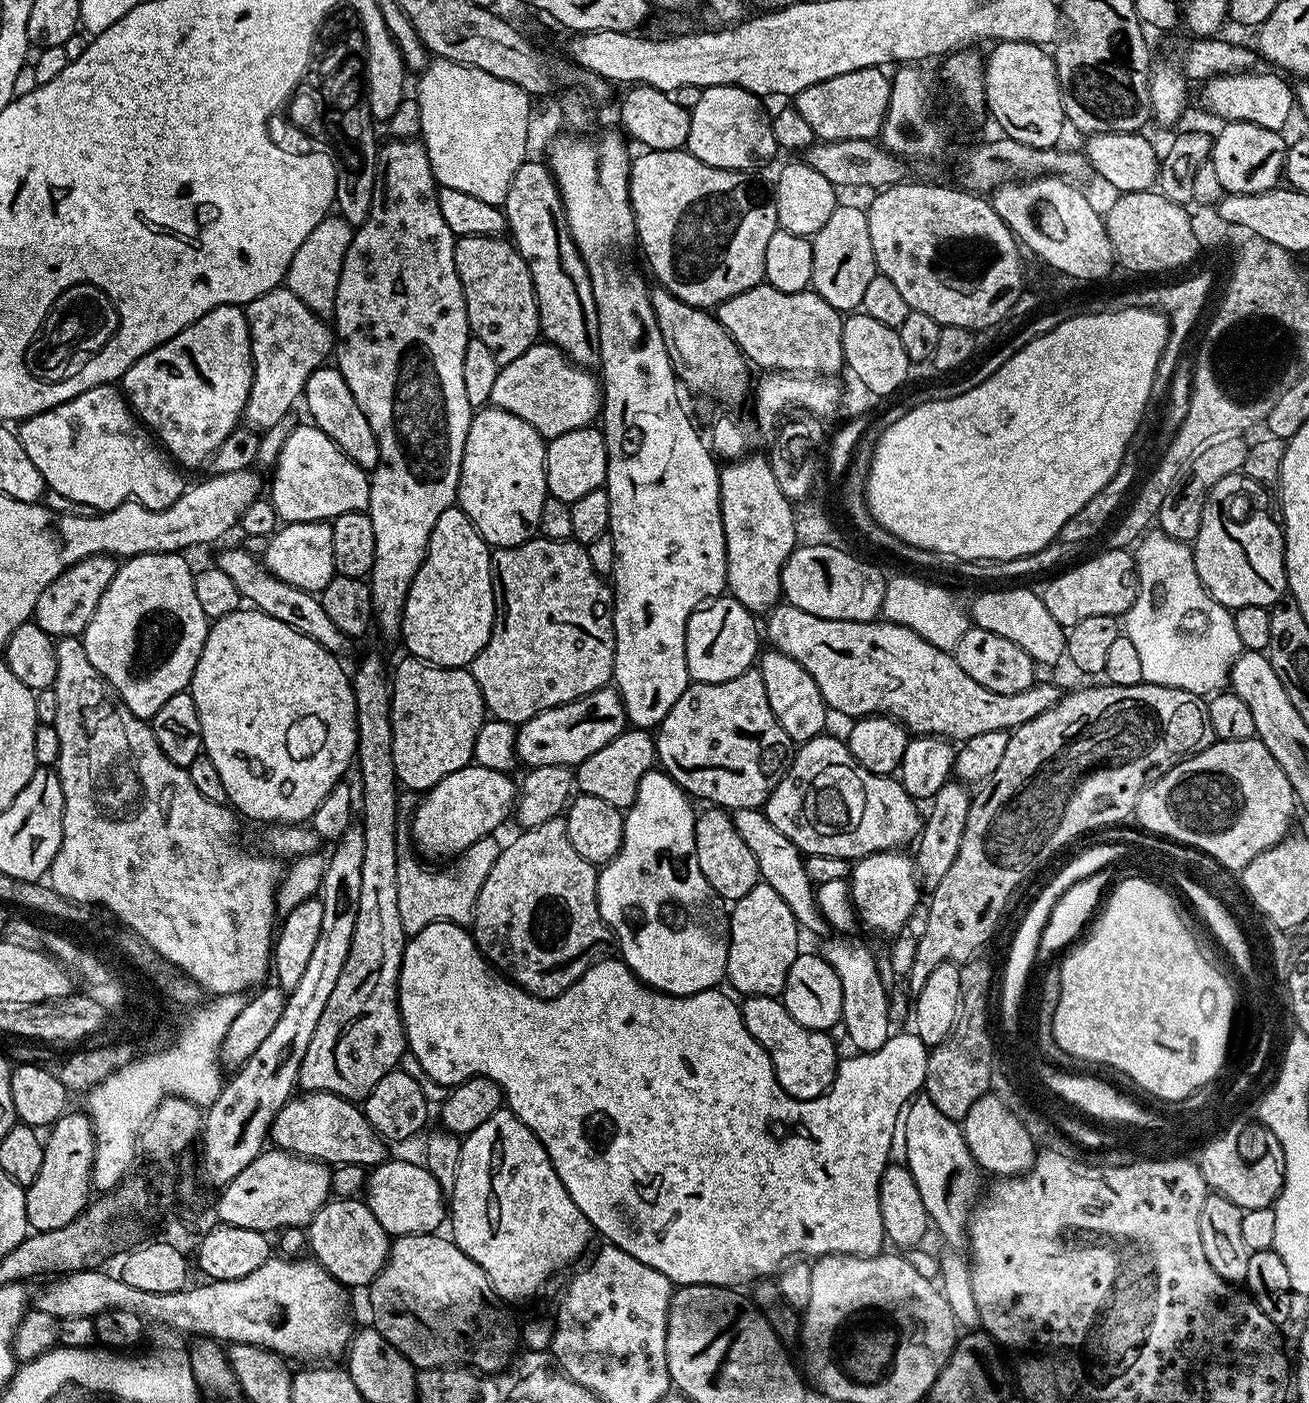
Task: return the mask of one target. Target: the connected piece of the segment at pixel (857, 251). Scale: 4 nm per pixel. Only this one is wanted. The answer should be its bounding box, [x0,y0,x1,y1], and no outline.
[811,203,878,314]

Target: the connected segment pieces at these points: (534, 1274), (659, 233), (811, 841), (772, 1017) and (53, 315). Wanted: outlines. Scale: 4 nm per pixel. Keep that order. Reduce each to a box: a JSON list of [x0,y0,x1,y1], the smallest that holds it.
[[450,1106,594,1302],[628,150,776,310],[762,734,924,862],[742,996,838,1100],[28,284,120,384]]

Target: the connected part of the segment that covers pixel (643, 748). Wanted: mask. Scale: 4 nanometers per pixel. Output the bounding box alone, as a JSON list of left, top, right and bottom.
[574,727,657,810]

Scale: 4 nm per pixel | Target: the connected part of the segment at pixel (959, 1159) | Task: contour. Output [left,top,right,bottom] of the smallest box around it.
[902,1094,982,1245]

